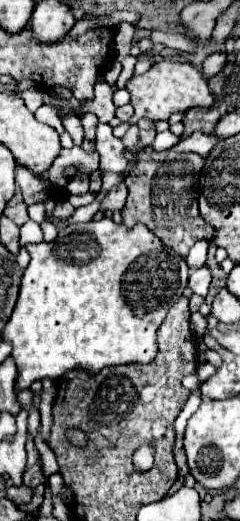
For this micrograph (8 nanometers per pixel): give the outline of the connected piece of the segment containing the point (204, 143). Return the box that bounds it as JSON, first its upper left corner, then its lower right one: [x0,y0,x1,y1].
[172,132,218,156]

